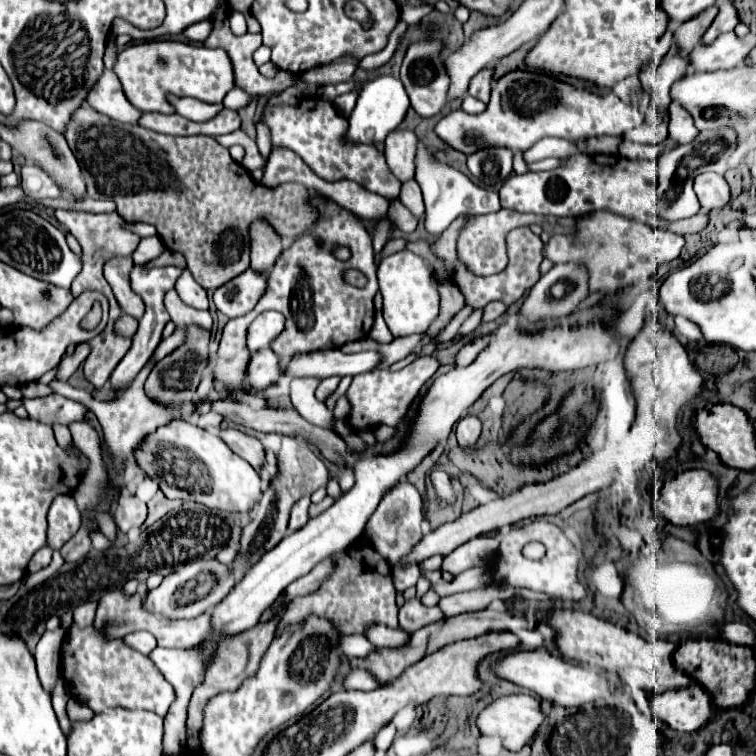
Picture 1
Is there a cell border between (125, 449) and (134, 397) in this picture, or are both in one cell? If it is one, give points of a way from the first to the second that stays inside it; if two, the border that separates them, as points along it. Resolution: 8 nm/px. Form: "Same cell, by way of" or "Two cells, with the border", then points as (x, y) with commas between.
Same cell, by way of (133, 432)

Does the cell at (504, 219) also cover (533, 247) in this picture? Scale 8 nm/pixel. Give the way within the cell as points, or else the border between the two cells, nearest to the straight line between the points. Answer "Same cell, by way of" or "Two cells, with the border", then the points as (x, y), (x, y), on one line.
Two cells, with the border (485, 277), (498, 274), (507, 267), (508, 256), (506, 249), (506, 235), (510, 231), (513, 231), (515, 228), (520, 228), (523, 226), (530, 227)

